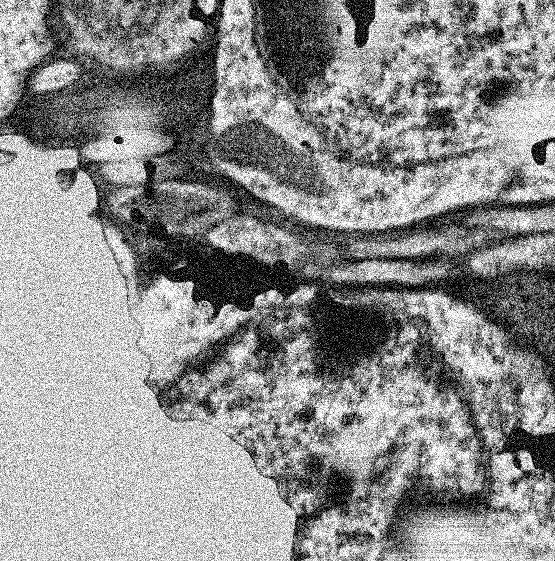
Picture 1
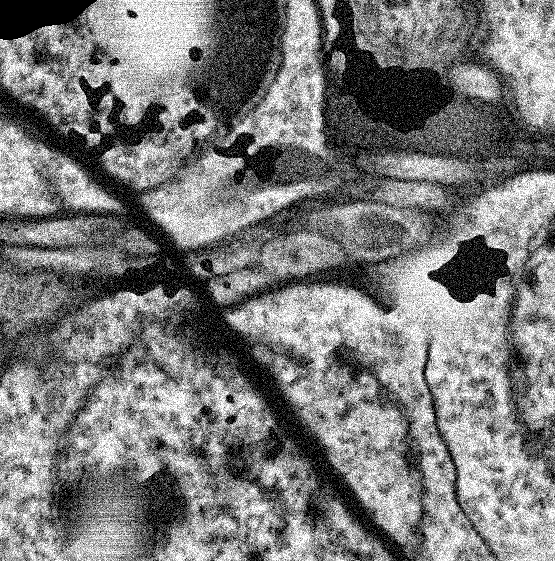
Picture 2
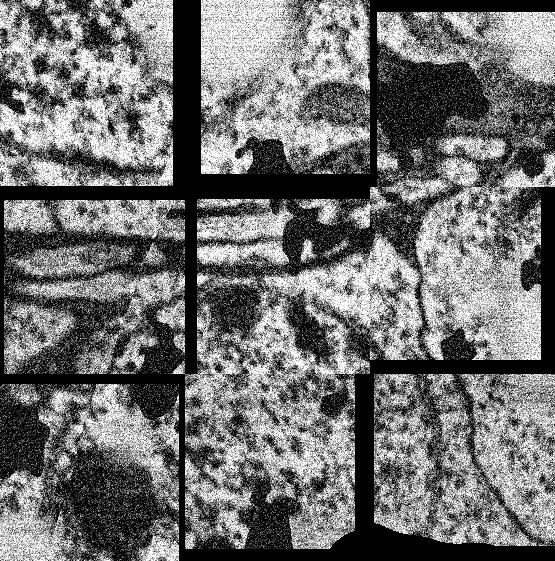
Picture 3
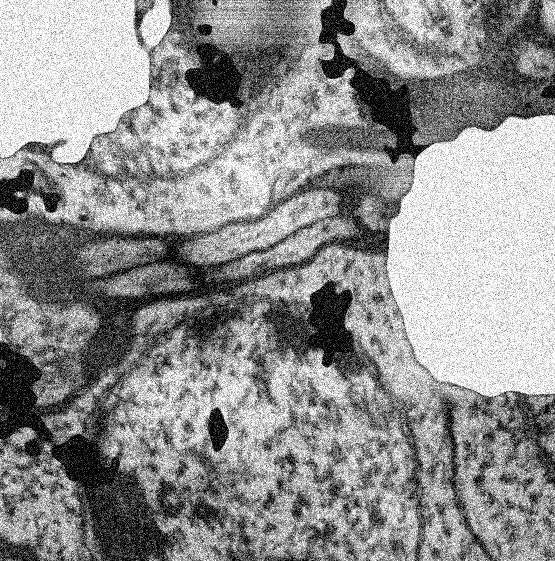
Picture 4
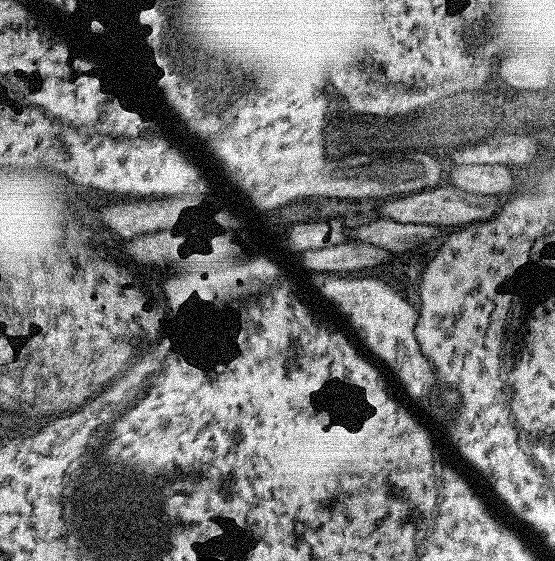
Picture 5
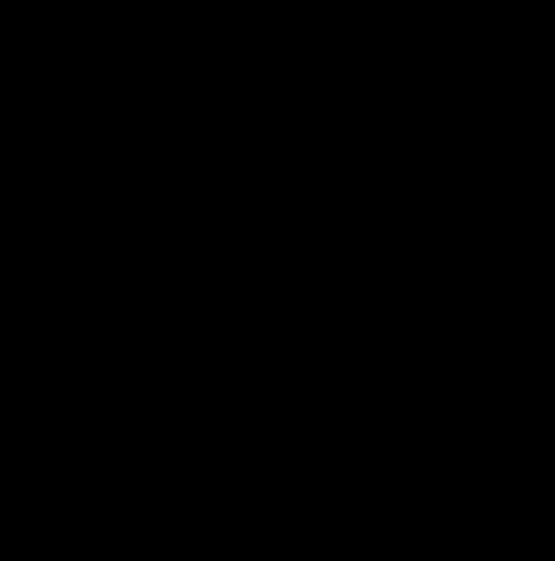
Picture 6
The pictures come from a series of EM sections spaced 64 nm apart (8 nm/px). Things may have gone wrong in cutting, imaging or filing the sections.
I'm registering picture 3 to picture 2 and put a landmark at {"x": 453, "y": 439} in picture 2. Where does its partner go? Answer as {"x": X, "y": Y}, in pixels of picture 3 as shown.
{"x": 472, "y": 396}

